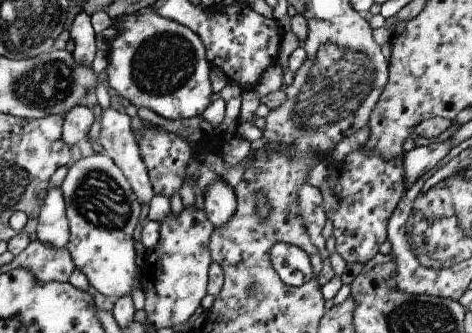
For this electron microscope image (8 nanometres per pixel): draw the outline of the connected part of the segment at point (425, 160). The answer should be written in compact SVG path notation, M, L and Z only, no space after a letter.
M448 138L437 144L430 143L404 152L401 156L404 191L425 172L433 172L450 148Z

